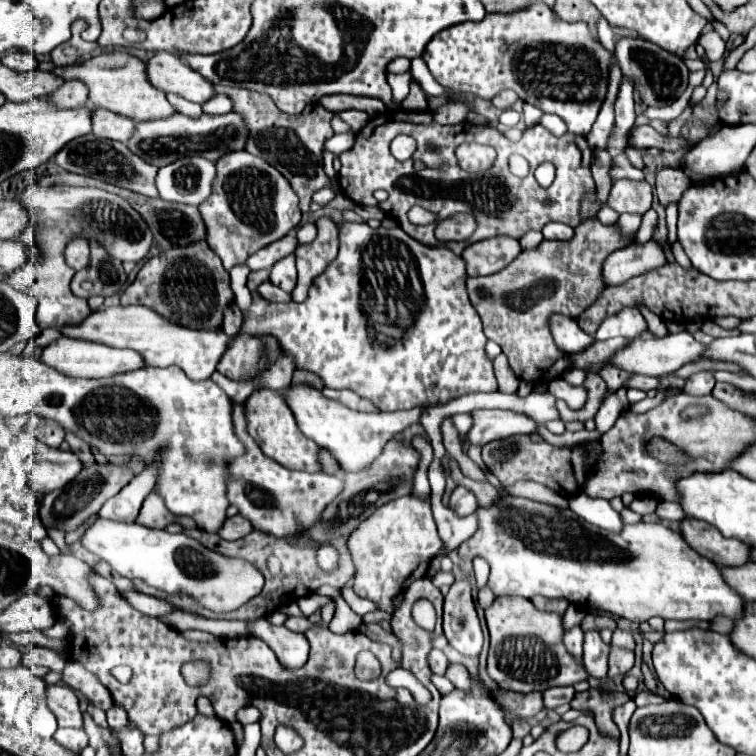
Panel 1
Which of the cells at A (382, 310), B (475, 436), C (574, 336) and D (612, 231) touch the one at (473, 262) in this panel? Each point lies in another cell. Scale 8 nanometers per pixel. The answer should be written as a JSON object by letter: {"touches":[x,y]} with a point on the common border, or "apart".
{"A":{"touches":[465,265]},"B":"apart","C":"apart","D":{"touches":[498,271]}}

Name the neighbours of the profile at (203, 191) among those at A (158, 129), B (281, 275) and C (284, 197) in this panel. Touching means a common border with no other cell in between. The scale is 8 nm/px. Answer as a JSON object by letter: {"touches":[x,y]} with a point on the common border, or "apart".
{"A":{"touches":[187,156]},"B":"apart","C":{"touches":[211,186]}}

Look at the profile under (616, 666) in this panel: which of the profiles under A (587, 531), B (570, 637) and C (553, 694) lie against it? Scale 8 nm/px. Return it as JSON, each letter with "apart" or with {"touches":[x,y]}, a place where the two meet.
{"A":"apart","B":"apart","C":"apart"}

